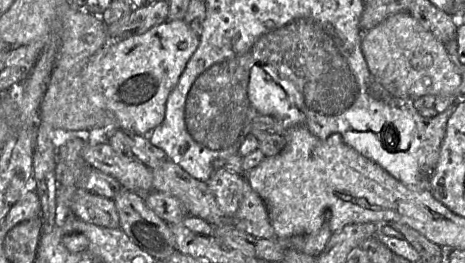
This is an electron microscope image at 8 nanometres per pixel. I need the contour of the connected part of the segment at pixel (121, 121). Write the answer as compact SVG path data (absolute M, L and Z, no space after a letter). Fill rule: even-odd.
M183 19L166 20L145 33L108 43L90 58L83 72L87 93L97 92L116 117L119 129L148 136L164 119L166 100L195 52L200 37Z

